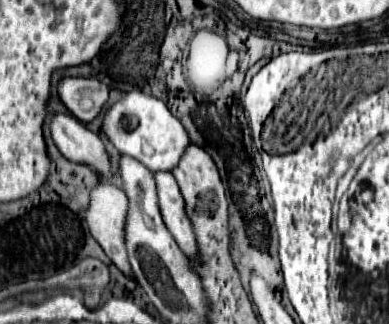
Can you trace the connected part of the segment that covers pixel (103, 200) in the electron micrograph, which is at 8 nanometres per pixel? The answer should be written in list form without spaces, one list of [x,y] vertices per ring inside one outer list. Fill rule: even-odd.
[[[100,181],[90,193],[90,205],[86,209],[86,223],[92,237],[100,243],[110,261],[124,273],[132,275],[128,257],[124,253],[124,217],[126,197],[120,187]]]

